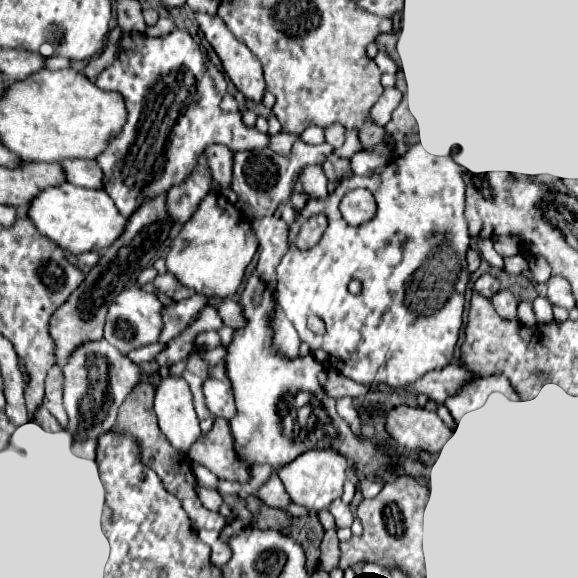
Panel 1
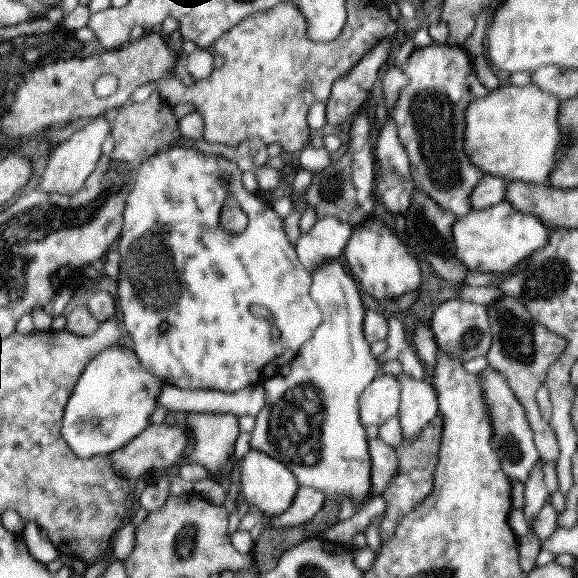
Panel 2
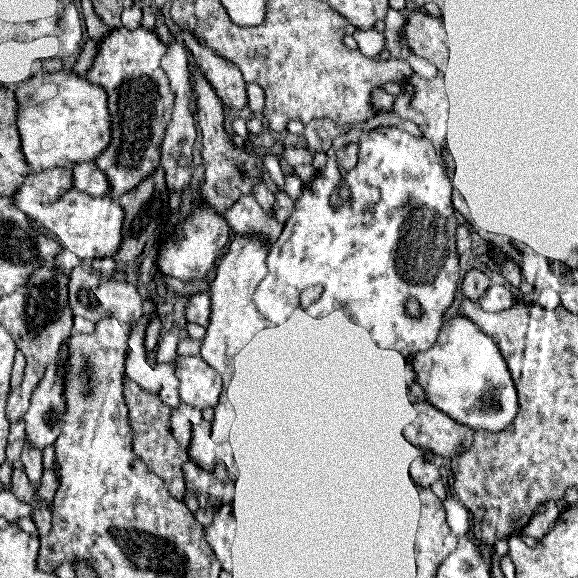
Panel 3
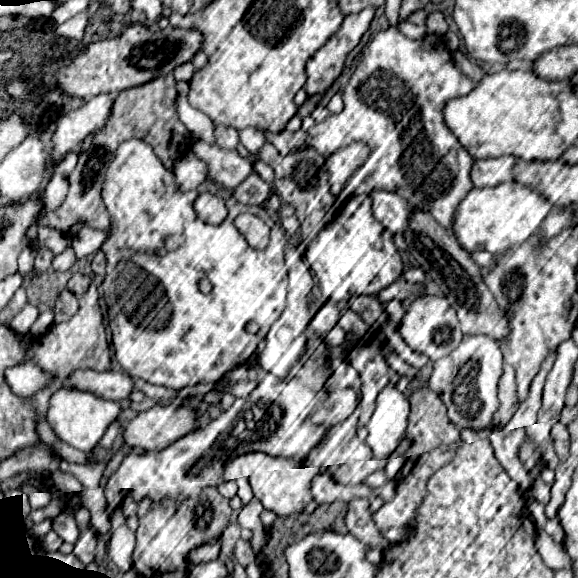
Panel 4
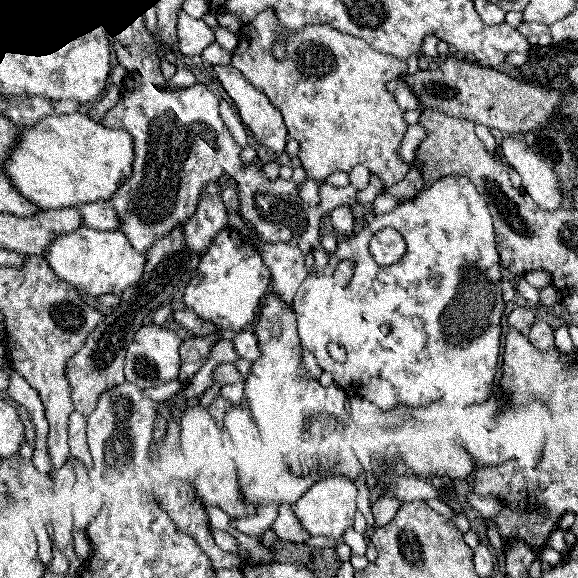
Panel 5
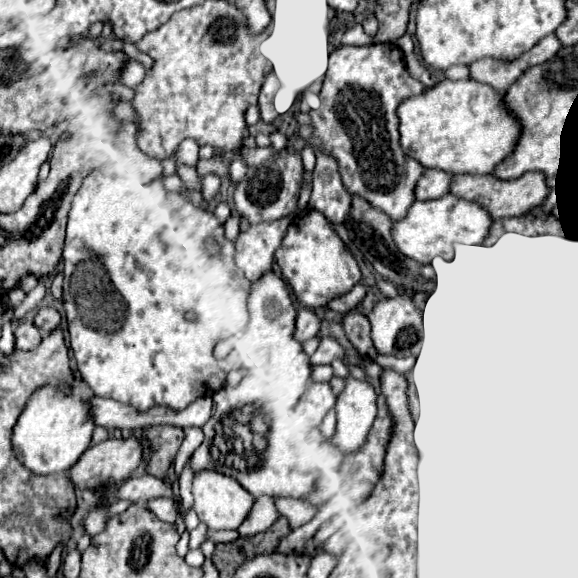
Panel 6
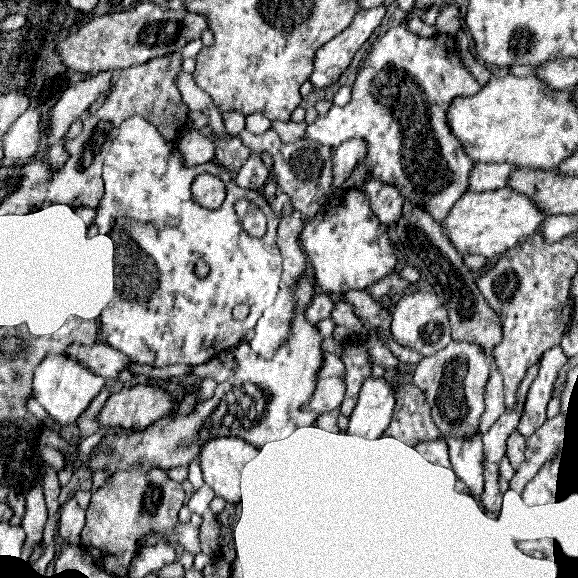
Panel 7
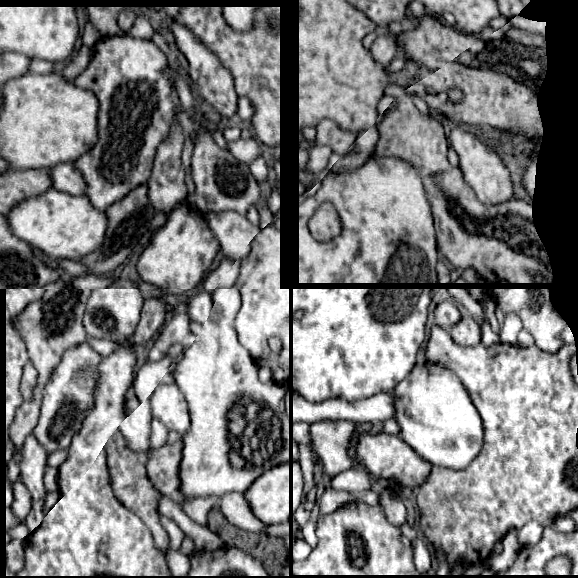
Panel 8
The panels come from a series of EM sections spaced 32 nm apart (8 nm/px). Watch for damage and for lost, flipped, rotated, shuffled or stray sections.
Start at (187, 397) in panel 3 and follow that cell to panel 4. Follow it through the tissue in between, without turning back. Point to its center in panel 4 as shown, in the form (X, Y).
(342, 403)

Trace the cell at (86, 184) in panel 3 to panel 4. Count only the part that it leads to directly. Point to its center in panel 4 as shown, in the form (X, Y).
(485, 172)

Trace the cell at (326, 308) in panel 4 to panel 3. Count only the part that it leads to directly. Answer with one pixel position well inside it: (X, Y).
(197, 311)

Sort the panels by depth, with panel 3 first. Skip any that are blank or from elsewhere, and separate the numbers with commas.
3, 2, 8, 6, 5, 1, 7, 4

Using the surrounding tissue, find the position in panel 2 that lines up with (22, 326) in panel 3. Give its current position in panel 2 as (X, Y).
(539, 362)

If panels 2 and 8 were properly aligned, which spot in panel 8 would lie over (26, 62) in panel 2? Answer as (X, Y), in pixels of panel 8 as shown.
(536, 73)

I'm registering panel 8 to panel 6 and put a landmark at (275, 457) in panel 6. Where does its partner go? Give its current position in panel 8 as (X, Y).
(221, 453)

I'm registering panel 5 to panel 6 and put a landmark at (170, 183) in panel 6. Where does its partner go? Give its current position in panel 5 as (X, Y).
(380, 207)

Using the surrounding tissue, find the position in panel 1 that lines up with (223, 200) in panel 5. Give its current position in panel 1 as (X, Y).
(213, 166)

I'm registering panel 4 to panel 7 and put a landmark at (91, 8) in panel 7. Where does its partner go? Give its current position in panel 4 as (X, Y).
(78, 35)

